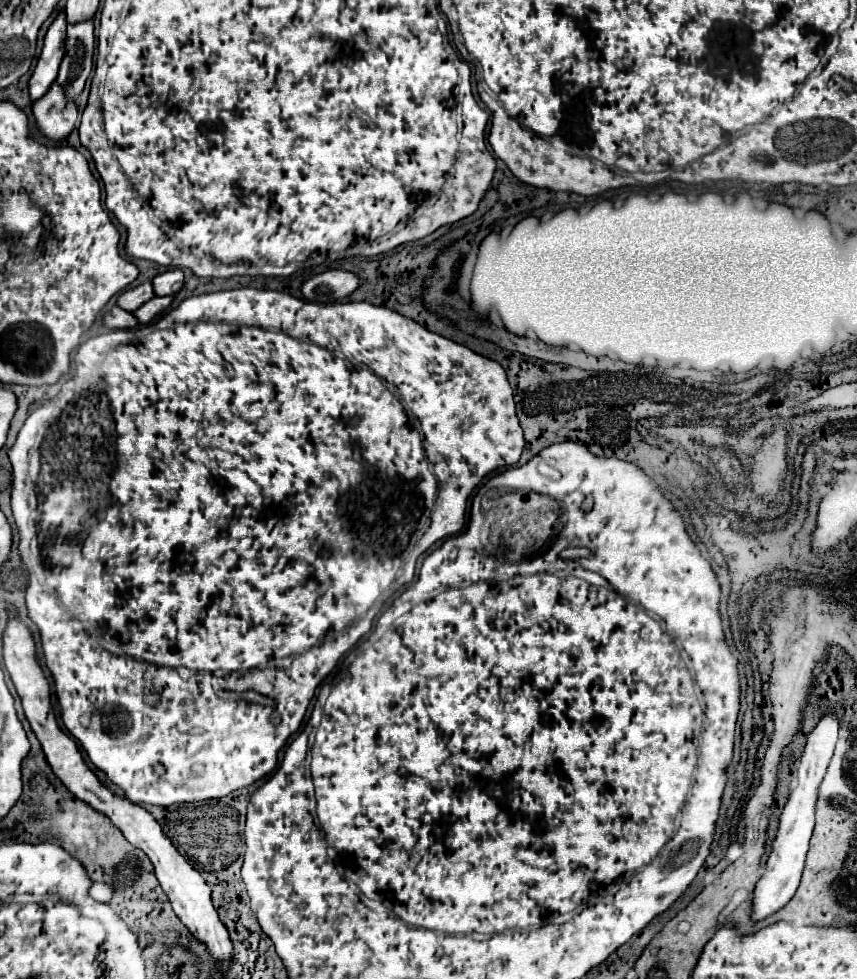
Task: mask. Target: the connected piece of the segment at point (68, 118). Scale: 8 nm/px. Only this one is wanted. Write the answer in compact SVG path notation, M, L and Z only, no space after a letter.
M53 82L49 92L45 92L45 96L33 102L33 114L37 126L51 140L67 138L79 118L75 100L67 98L65 88L59 82Z

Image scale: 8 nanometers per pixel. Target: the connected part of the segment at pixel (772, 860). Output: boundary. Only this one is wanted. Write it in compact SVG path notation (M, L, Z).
M827 714L827 716L821 718L817 728L807 738L807 746L805 746L803 758L801 758L799 768L797 768L797 786L789 794L789 802L787 802L787 806L781 814L779 830L777 830L777 836L773 840L769 860L767 860L767 864L763 868L763 874L761 874L761 878L757 882L757 888L755 888L753 920L763 920L769 914L783 908L793 898L793 894L799 886L799 878L801 878L801 872L803 872L803 866L805 866L805 856L807 856L807 850L809 850L809 838L811 838L813 824L815 824L817 792L819 792L821 780L823 780L823 776L829 768L833 750L835 750L837 730L839 730L837 718Z

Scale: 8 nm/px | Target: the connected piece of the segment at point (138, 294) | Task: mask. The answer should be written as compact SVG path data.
M143 282L135 288L129 288L125 290L119 298L117 298L117 306L121 306L123 310L129 310L129 312L135 312L139 306L143 306L147 300L151 300L155 296L153 292L153 286L151 282Z

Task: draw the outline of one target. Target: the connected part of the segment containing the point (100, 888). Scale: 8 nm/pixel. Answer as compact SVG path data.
M95 882L93 886L91 886L91 892L89 892L95 900L99 900L99 902L109 902L111 900L111 896L113 896L113 888L111 886L107 886L107 884L103 884L103 882Z

